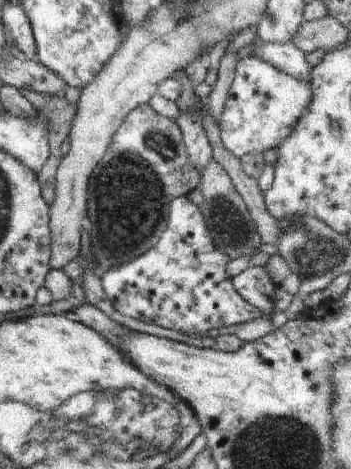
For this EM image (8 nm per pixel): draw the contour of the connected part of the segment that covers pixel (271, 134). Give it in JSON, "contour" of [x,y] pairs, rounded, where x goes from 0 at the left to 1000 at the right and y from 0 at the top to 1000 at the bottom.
{"contour":[[[701,115],[675,130],[670,166],[650,190],[650,211],[624,254],[627,292],[638,313],[672,335],[707,326],[746,326],[792,318],[849,254],[872,241],[889,211],[880,173],[821,160],[783,141]]]}

